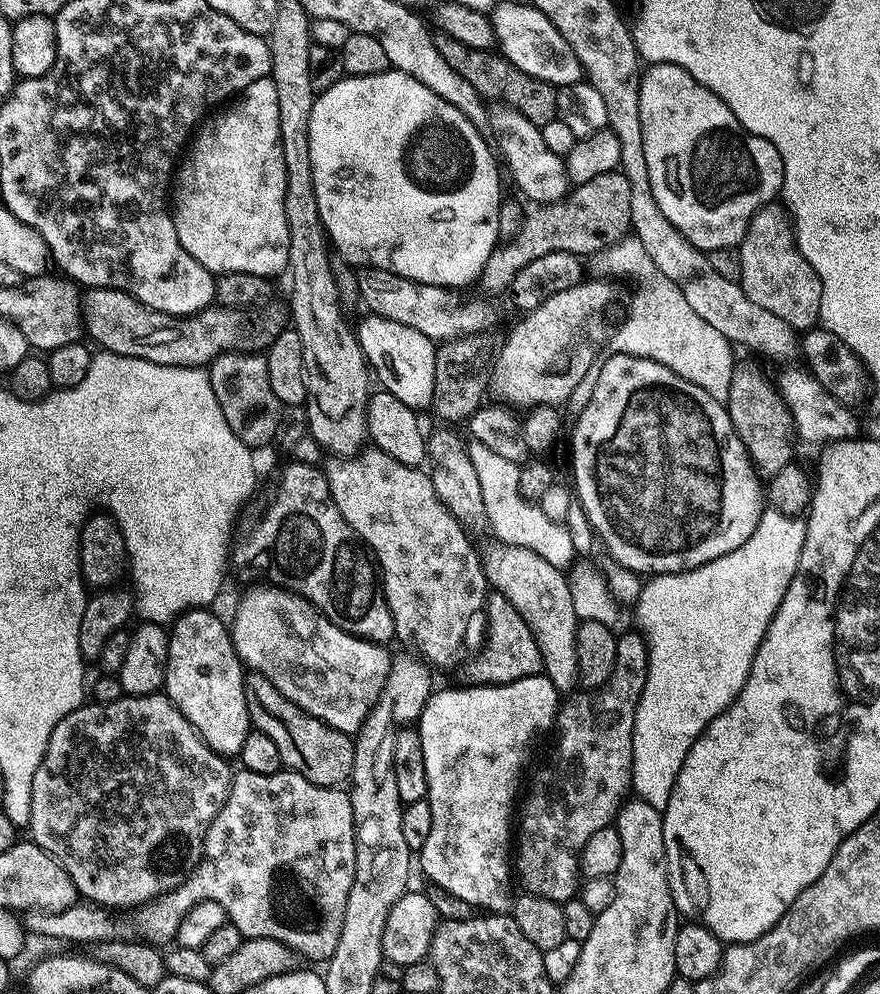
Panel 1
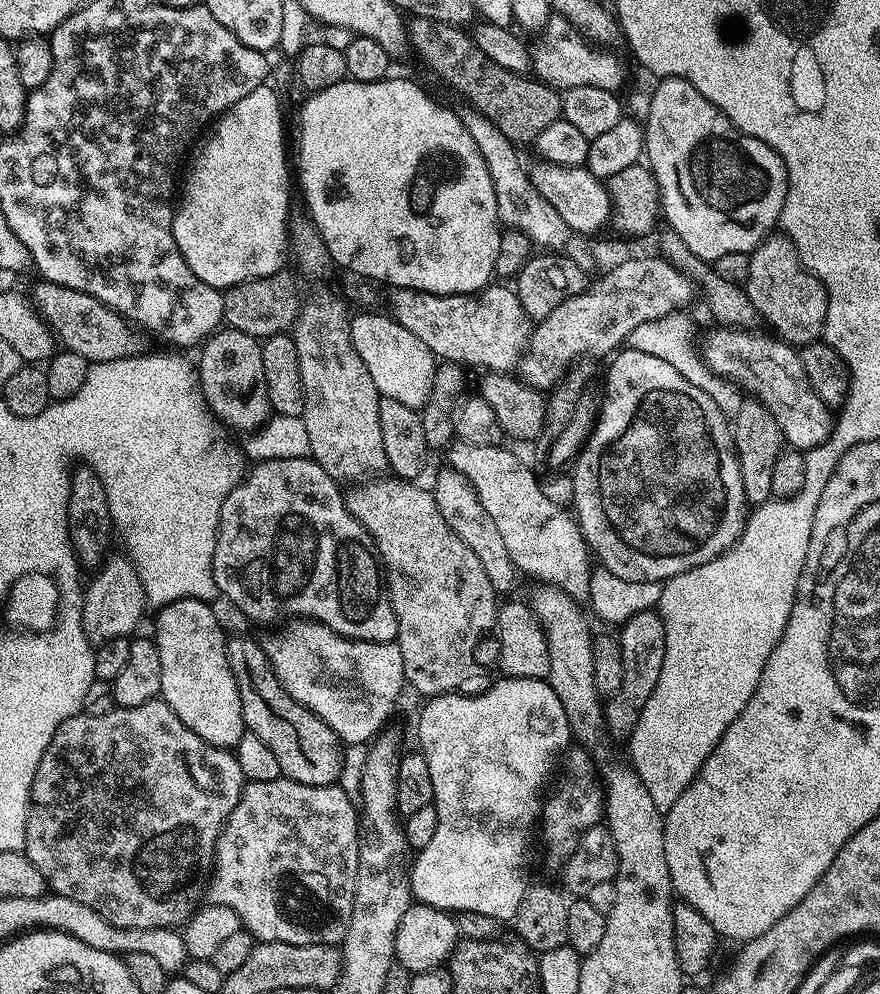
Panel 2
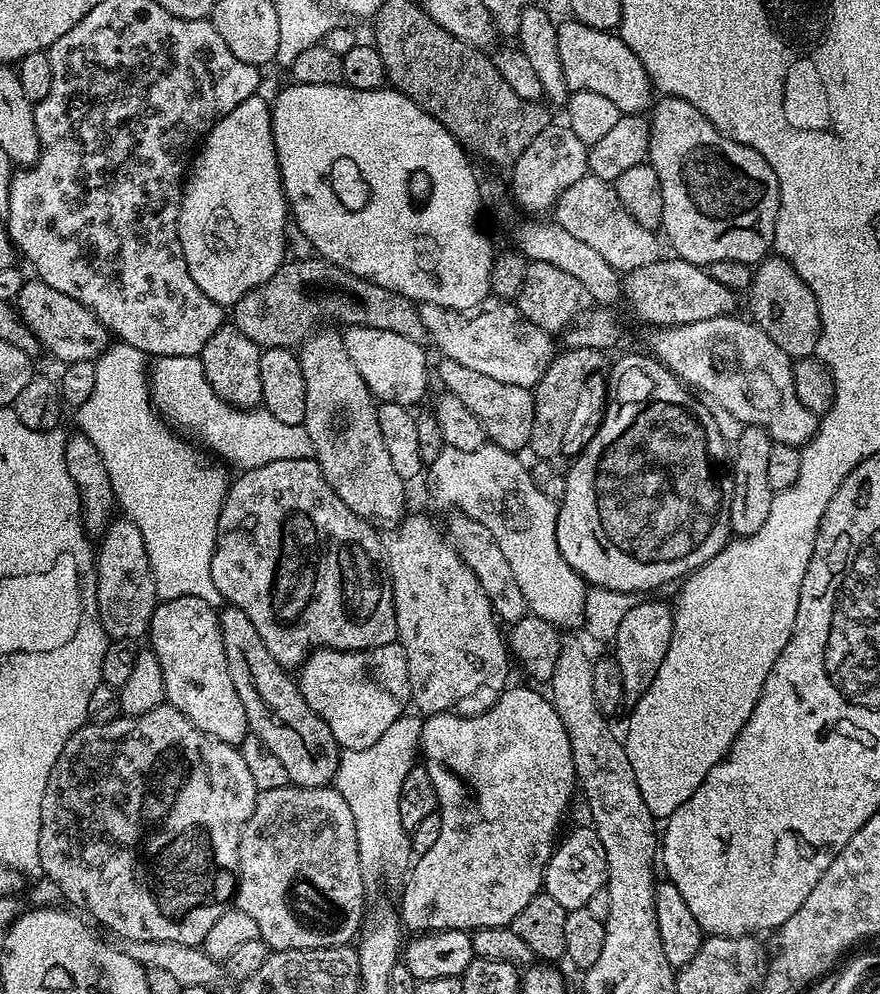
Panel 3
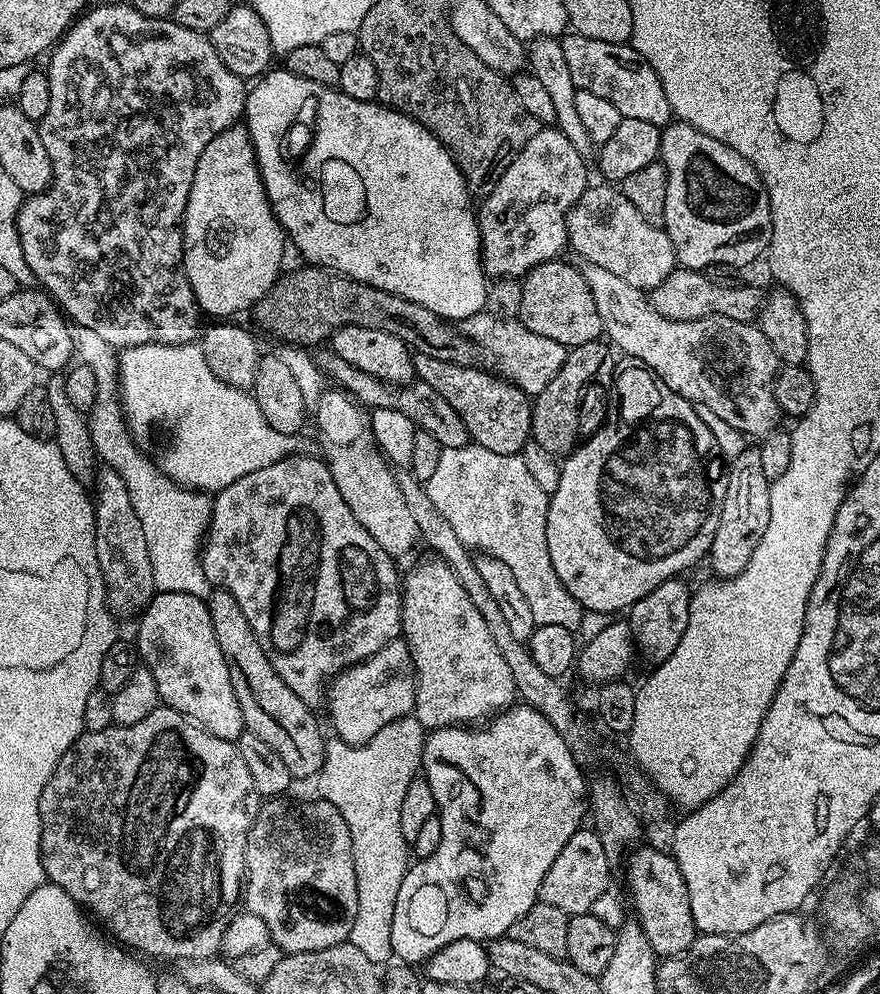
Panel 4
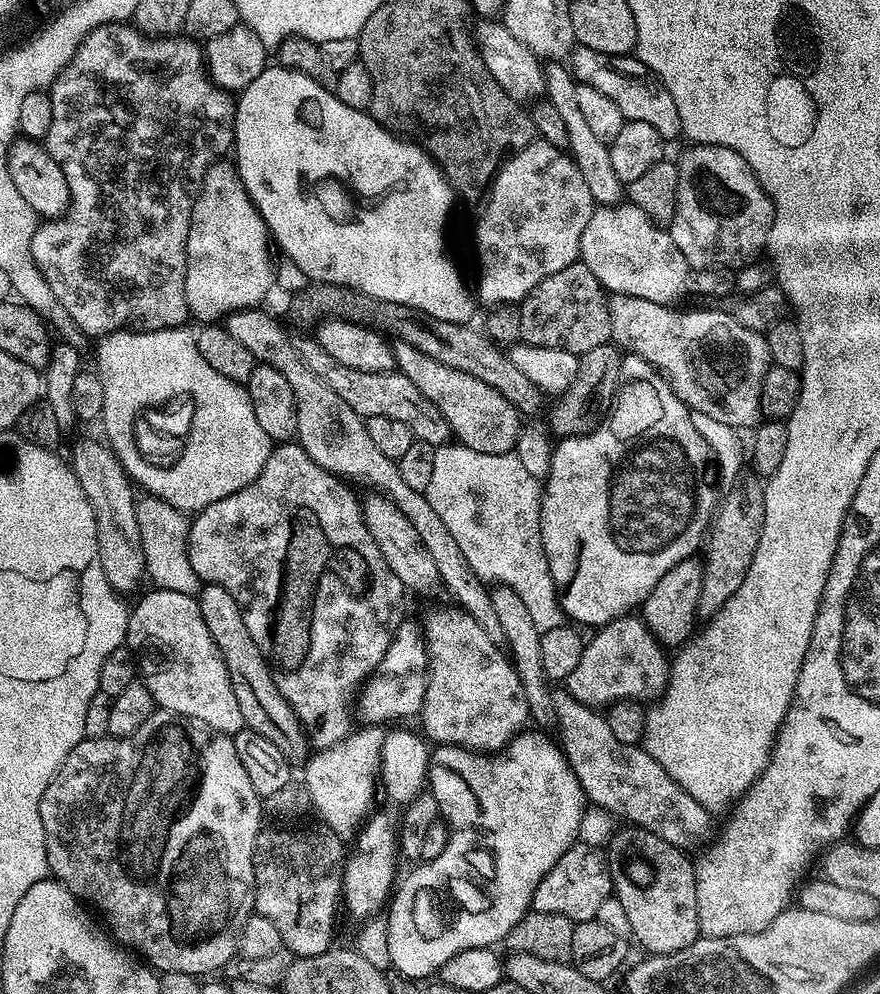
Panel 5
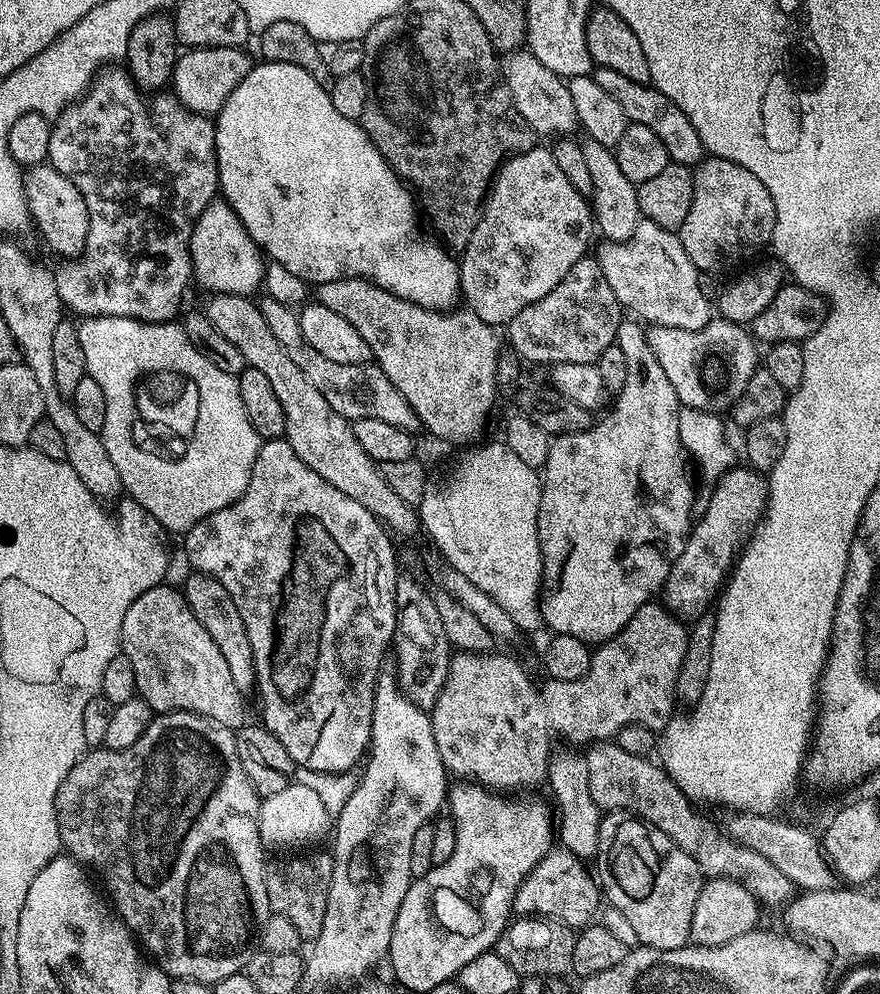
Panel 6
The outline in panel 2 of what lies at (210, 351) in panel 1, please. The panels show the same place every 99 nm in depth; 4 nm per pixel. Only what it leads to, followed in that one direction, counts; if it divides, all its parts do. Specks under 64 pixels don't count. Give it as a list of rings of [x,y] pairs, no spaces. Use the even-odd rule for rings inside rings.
[[[40,282],[30,294],[58,337],[59,343],[67,351],[82,354],[82,358],[92,364],[139,356],[145,351],[145,333],[123,313],[116,312],[90,294],[75,292],[73,288],[47,282]]]

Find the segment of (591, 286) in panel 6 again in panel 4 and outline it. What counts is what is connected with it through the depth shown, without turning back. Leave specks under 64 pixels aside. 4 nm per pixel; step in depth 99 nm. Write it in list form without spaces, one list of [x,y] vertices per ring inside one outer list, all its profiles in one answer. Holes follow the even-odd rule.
[[[560,258],[548,260],[523,277],[518,319],[526,326],[526,330],[534,330],[534,334],[542,334],[542,338],[554,338],[554,342],[572,349],[583,343],[600,340],[604,327],[602,318],[598,318],[598,306],[594,304],[594,294],[586,284],[583,271],[562,261]]]

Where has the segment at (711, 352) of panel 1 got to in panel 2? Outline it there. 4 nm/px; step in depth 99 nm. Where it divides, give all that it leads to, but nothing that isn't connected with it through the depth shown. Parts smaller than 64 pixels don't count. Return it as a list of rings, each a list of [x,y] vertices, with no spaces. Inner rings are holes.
[[[677,310],[668,316],[638,326],[638,330],[634,330],[628,336],[627,347],[642,350],[642,354],[654,354],[654,358],[662,358],[662,362],[670,362],[670,366],[674,366],[674,370],[678,370],[678,374],[682,374],[686,382],[698,386],[702,394],[710,394],[710,398],[714,398],[714,406],[718,406],[718,410],[722,410],[725,416],[731,418],[740,408],[741,389],[728,377],[720,376],[708,367],[701,349],[700,352],[696,349],[696,332],[692,329],[692,320],[688,316],[683,316],[684,314],[683,311]]]

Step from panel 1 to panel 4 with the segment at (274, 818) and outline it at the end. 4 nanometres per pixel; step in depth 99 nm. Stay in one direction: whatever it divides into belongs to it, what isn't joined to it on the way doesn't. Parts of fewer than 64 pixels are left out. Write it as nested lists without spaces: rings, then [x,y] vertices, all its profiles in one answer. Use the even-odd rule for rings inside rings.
[[[268,798],[260,805],[260,813],[246,838],[246,879],[242,900],[247,911],[258,914],[258,918],[266,922],[272,943],[279,946],[281,953],[326,950],[349,939],[358,913],[358,879],[355,877],[350,830],[342,814],[330,802],[321,798],[288,799]]]

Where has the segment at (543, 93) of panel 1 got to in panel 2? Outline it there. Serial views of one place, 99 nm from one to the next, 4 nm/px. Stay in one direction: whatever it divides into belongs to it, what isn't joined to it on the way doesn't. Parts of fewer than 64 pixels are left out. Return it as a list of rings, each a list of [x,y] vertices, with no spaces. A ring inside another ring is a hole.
[[[413,19],[408,24],[411,47],[453,88],[465,96],[467,103],[482,113],[506,138],[513,142],[528,140],[535,142],[538,134],[550,126],[550,122],[561,119],[560,97],[557,89],[528,74],[511,72],[498,62],[490,62],[472,40],[467,31],[455,24],[443,24],[437,20]]]

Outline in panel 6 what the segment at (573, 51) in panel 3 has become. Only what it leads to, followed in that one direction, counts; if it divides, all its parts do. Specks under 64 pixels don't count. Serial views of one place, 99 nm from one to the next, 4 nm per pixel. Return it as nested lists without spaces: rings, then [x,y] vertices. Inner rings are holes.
[[[597,67],[594,75],[598,86],[602,86],[602,90],[606,90],[606,94],[612,95],[618,101],[618,106],[622,106],[622,110],[626,110],[631,123],[641,124],[649,130],[654,130],[654,134],[661,140],[662,146],[666,146],[666,154],[671,163],[695,166],[705,159],[706,153],[702,146],[702,138],[698,138],[698,130],[694,130],[690,118],[686,118],[686,114],[682,114],[682,110],[678,110],[678,106],[674,106],[674,102],[670,102],[670,98],[666,98],[666,94],[662,94],[648,84],[632,82],[625,75],[618,74],[618,70]]]

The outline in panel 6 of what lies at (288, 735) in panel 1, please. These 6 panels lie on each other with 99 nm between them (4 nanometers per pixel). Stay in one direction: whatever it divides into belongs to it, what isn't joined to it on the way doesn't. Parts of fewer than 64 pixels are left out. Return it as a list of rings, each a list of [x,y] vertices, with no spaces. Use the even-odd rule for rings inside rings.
[[[193,571],[182,583],[182,591],[190,610],[194,610],[194,618],[202,622],[206,634],[214,638],[214,646],[218,646],[222,659],[230,669],[234,678],[234,686],[245,694],[251,693],[256,686],[256,667],[254,666],[254,652],[250,650],[250,637],[246,635],[246,626],[242,623],[242,614],[238,614],[238,606],[234,606],[234,598],[226,591],[226,586],[205,572]]]

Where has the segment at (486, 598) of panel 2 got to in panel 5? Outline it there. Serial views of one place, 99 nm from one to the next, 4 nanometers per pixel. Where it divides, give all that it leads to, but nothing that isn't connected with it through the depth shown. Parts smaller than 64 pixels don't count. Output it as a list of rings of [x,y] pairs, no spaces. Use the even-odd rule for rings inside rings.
[[[452,608],[434,613],[428,624],[426,620],[426,639],[430,667],[424,705],[418,717],[423,735],[436,746],[449,744],[454,748],[483,754],[496,754],[507,748],[516,736],[525,731],[530,717],[522,682],[505,649],[492,640],[490,634],[486,634],[486,630],[482,630],[482,626],[478,626],[468,612]]]

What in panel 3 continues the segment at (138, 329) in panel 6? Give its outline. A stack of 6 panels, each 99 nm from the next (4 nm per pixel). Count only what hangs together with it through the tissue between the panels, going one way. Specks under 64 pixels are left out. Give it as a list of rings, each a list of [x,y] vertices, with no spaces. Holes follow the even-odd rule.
[[[161,356],[153,364],[156,365],[150,368],[150,395],[161,417],[176,420],[175,427],[181,433],[197,436],[192,438],[225,465],[233,464],[236,470],[247,470],[266,466],[266,462],[313,459],[314,442],[303,424],[290,426],[281,422],[263,406],[245,410],[227,404],[210,386],[199,356]]]

